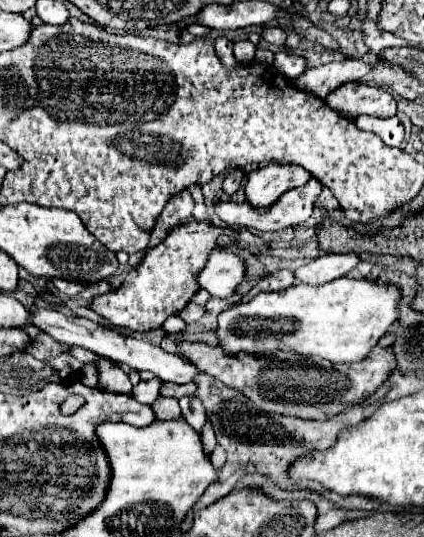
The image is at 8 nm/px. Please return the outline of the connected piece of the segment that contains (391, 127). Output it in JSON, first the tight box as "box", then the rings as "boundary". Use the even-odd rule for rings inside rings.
{"box":[356,116,404,146],"boundary":[[[358,116],[356,124],[362,130],[378,134],[386,146],[400,146],[404,140],[404,126],[396,116],[386,118],[386,120],[384,118],[372,118],[372,116]]]}

